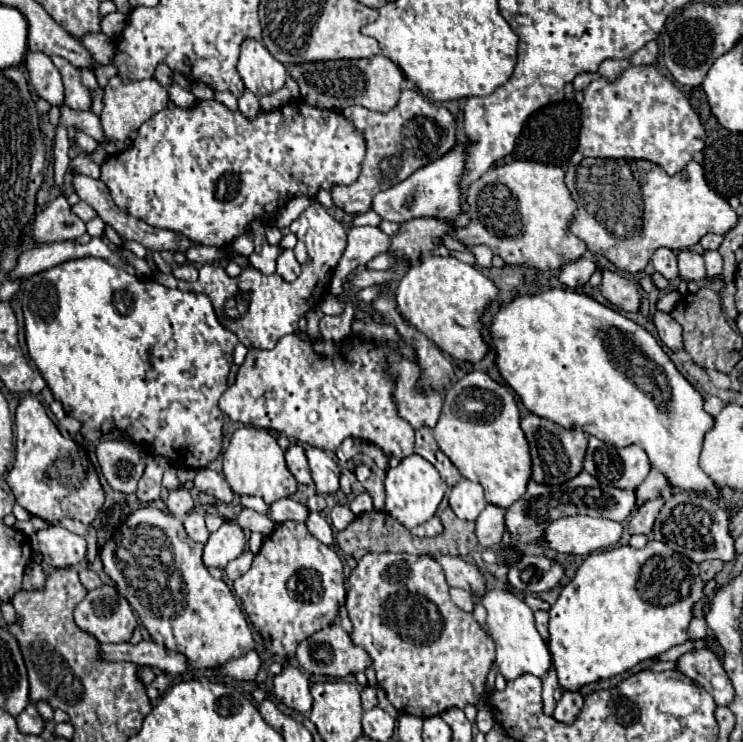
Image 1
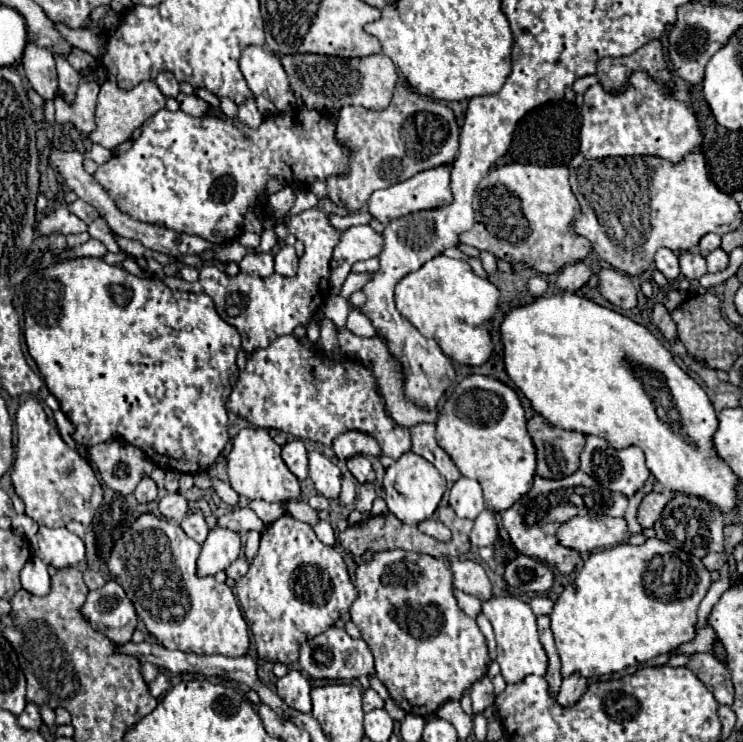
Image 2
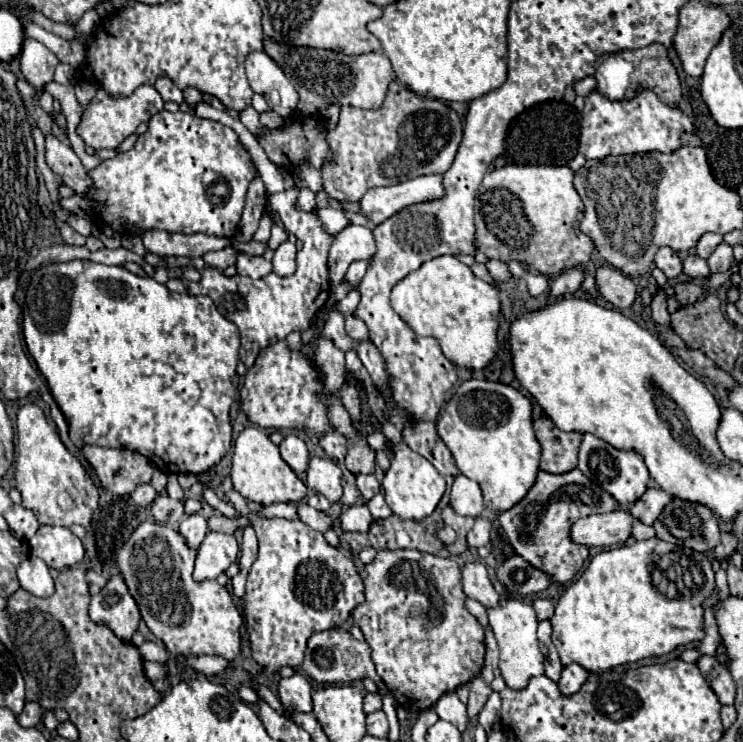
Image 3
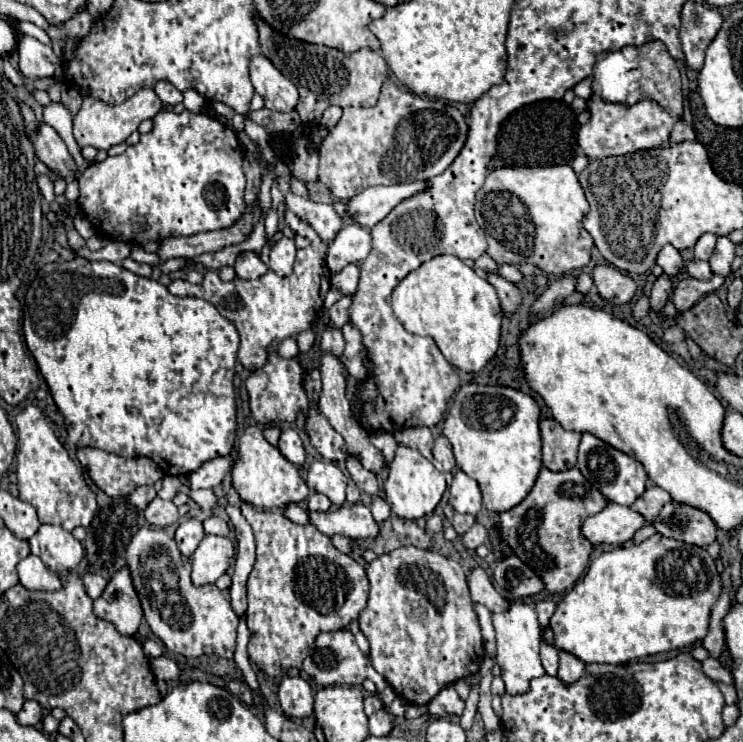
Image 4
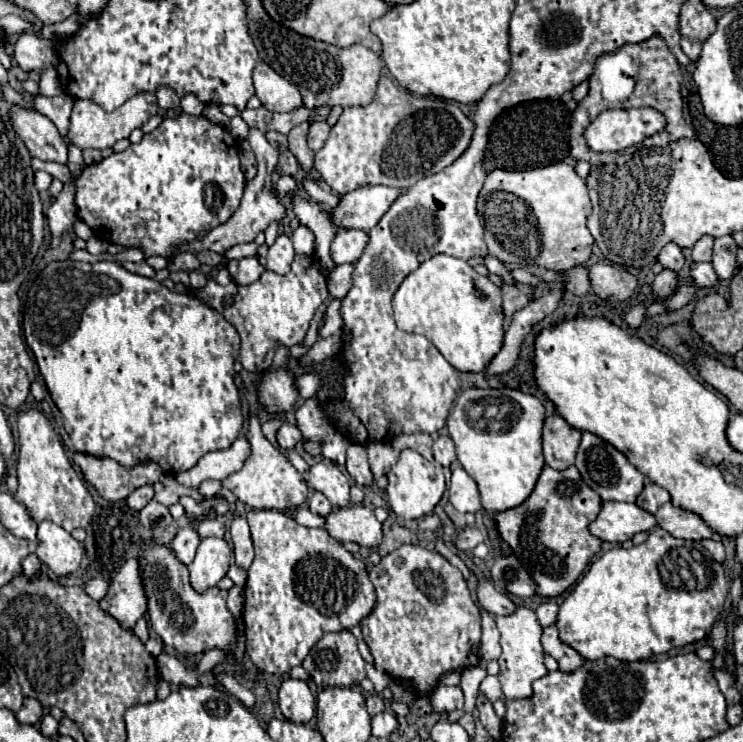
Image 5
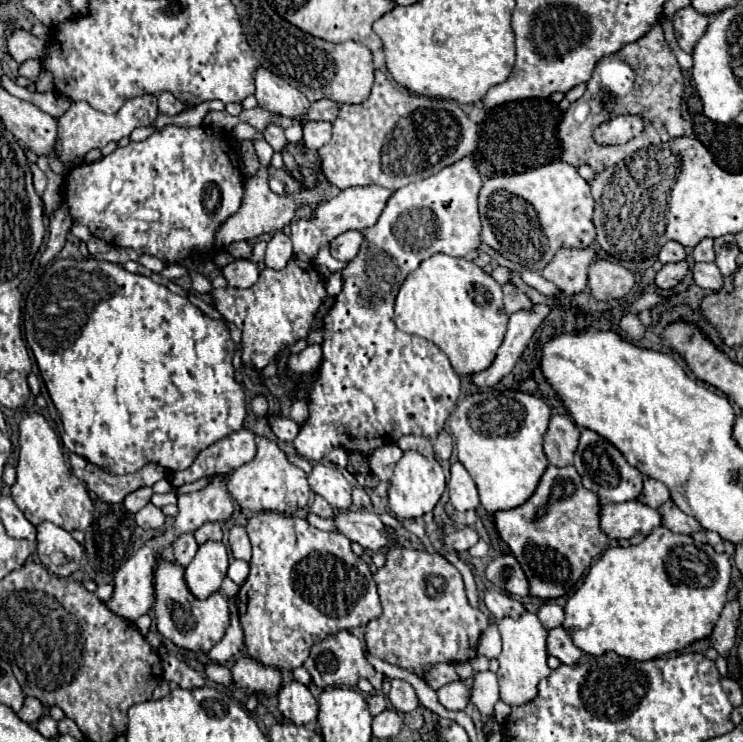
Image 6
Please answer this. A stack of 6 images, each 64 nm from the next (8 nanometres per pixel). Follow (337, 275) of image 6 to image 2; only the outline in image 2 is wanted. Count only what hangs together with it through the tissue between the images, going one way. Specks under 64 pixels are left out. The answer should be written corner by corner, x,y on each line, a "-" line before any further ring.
370,258
370,260
354,264
352,272
376,272
378,268
380,268
380,260
378,258

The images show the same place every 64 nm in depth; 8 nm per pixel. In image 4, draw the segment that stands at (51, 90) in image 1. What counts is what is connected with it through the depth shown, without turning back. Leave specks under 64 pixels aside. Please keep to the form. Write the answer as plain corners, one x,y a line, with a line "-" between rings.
22,36
18,40
18,58
20,58
20,72
28,80
36,78
52,78
54,70
62,60
54,54
54,50
32,36

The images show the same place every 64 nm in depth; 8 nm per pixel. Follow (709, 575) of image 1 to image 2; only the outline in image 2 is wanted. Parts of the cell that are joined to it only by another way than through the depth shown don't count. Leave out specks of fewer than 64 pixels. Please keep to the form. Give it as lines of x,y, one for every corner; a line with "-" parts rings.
708,554
708,556
702,560
702,564
706,566
708,572
716,572
716,570
720,570
720,568
726,564
726,556
724,556
724,554

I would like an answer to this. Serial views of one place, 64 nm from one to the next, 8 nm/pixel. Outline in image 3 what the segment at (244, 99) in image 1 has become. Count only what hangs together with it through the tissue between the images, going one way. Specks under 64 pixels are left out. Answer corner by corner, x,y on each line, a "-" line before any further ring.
248,106
248,108
244,108
242,112
240,112
240,122
254,134
254,136
258,136
260,132
262,132
262,124
260,124
260,114
252,108
252,106

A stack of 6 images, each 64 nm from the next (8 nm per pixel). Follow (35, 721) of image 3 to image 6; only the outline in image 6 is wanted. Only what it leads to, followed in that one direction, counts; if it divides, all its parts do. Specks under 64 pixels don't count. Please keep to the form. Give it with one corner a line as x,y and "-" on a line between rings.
26,698
22,710
18,712
18,718
24,720
24,722
28,722
28,724
34,724
34,722
38,722
42,718
42,714
44,714
44,706
40,704
40,700

